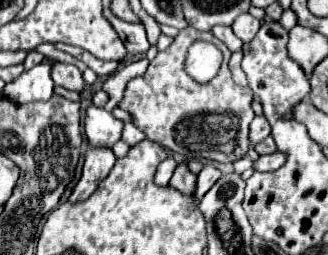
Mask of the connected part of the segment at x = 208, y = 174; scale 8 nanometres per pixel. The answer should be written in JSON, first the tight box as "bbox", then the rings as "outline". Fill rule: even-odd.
{"bbox":[193,165,221,199],"outline":[[[205,165],[205,167],[199,171],[199,175],[197,175],[197,185],[195,185],[193,197],[195,197],[195,199],[201,199],[201,197],[213,187],[213,183],[215,183],[219,177],[221,177],[221,171],[219,171],[219,169],[215,169],[213,165]]]}

